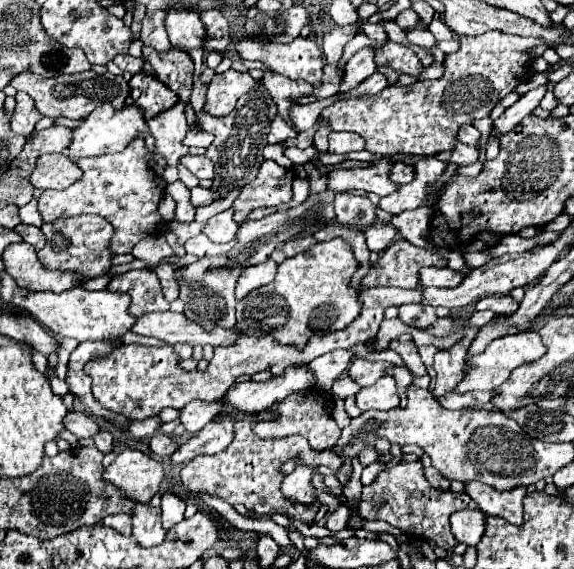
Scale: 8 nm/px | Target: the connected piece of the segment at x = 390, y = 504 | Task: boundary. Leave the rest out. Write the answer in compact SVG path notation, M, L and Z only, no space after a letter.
M422 461L412 463L396 463L392 469L382 471L370 485L362 489L358 512L368 521L388 521L392 527L400 529L406 535L414 535L416 539L434 541L438 547L450 551L456 545L456 539L450 531L450 513L468 507L470 495L466 491L452 493L434 489L424 477Z

